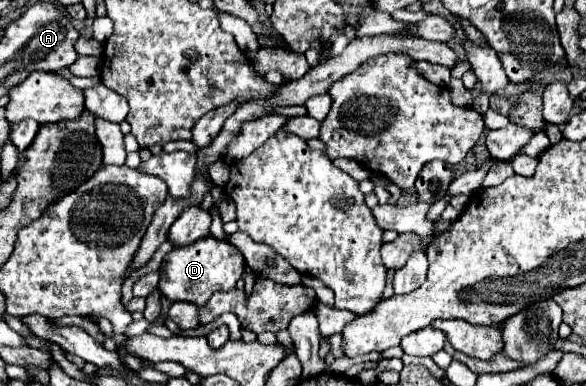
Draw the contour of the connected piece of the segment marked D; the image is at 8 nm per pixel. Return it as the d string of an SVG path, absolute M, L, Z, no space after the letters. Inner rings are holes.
M205 236L199 242L193 242L191 246L185 248L173 248L165 258L163 264L159 268L159 292L169 298L171 302L191 302L195 306L203 306L215 292L227 292L231 288L235 288L237 280L243 278L243 268L245 268L245 260L239 254L239 250L227 242L219 242L213 236Z

